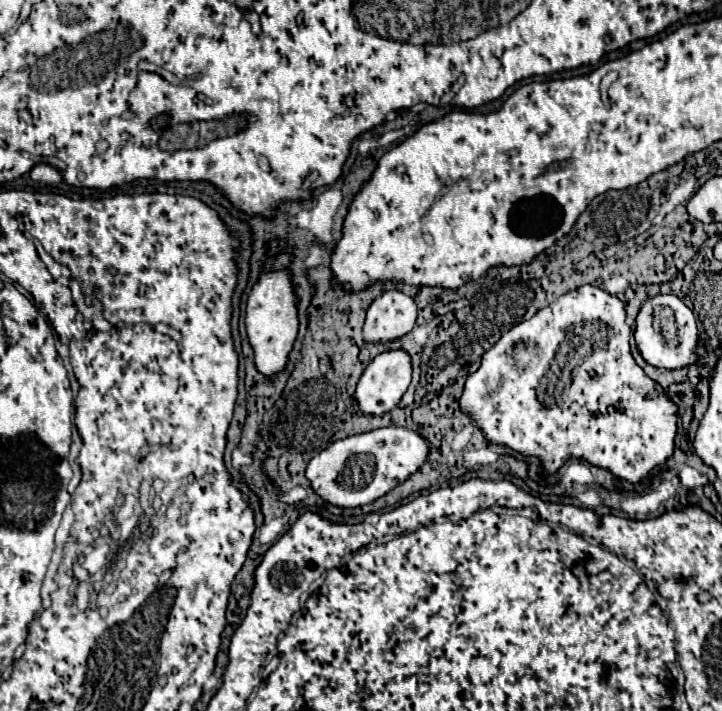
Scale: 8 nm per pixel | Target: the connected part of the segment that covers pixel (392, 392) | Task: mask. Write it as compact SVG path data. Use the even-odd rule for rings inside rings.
M398 349L398 351L386 351L376 355L372 363L366 367L366 371L362 373L356 385L356 391L352 395L352 399L356 401L356 409L364 415L384 415L392 411L400 403L402 395L406 393L410 379L412 379L412 369L410 369L410 357L406 351Z

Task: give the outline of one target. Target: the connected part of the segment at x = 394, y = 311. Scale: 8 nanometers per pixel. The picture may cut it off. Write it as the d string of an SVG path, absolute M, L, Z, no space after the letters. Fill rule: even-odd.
M384 291L366 313L362 337L366 343L396 341L412 331L416 323L416 303L400 291Z

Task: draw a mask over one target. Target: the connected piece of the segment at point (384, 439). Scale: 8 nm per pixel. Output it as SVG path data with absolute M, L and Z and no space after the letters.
M382 427L354 437L334 441L330 447L314 455L306 467L310 487L336 507L360 507L386 495L408 475L416 473L428 455L428 443L414 431L404 427Z

